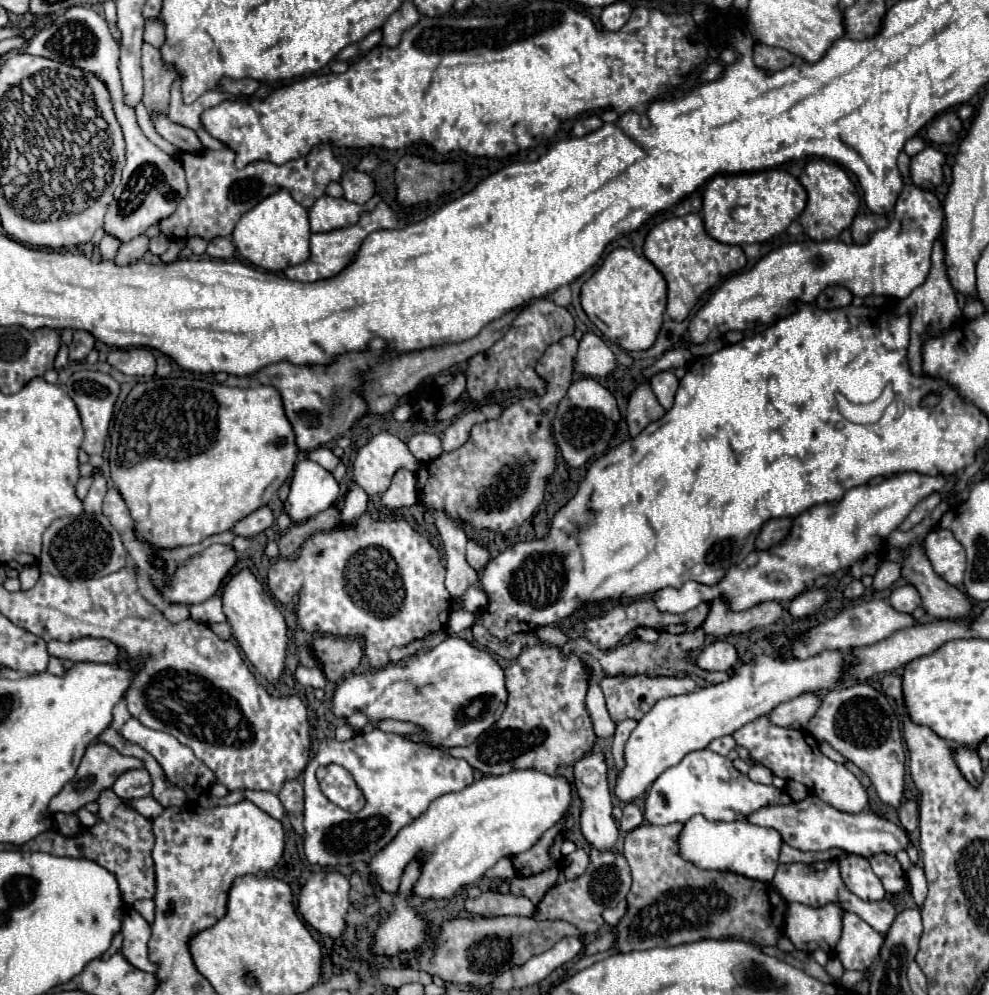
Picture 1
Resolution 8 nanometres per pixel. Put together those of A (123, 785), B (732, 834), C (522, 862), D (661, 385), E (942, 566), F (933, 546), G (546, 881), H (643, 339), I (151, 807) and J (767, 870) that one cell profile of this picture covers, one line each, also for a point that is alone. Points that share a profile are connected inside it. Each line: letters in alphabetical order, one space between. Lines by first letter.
A
B J
C
D
E F
G
H
I

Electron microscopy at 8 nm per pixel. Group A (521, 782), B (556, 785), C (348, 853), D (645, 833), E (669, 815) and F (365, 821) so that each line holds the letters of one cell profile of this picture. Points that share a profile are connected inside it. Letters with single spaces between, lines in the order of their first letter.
A B
C F
D
E

